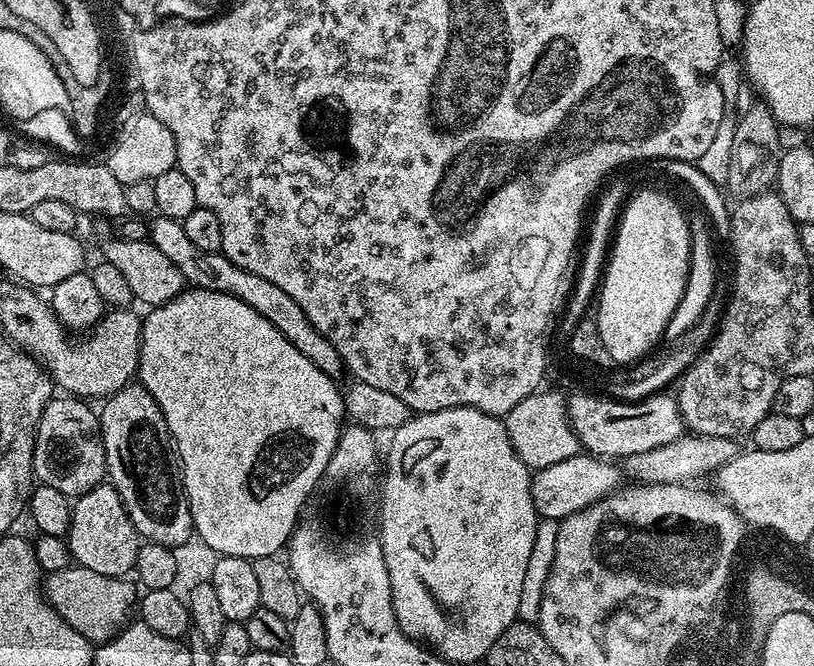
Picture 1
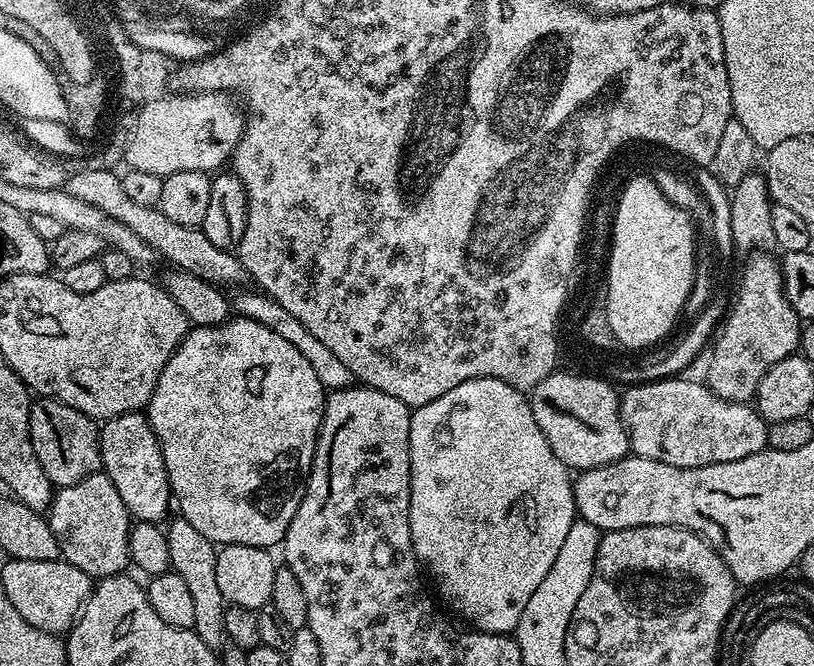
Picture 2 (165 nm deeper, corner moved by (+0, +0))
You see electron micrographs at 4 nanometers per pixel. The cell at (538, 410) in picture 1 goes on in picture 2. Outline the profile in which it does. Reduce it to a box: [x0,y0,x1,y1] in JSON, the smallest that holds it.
[530,370,629,470]

